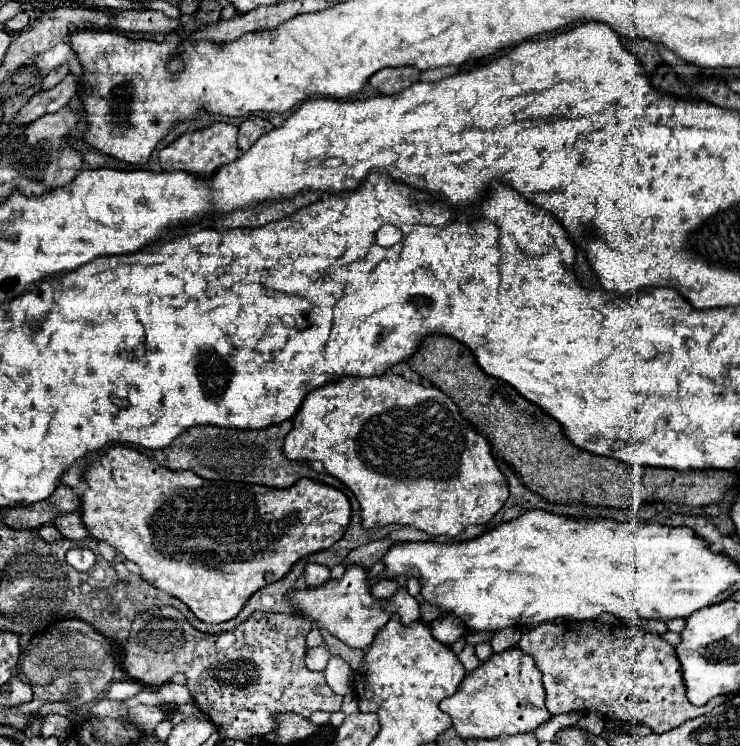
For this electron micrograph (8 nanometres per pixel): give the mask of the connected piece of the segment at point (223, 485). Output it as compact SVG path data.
M113 446L113 448L109 448L107 454L103 454L93 466L89 466L89 470L85 472L85 480L89 484L89 490L81 498L81 520L87 526L87 530L91 532L91 536L95 540L103 540L109 546L113 546L115 550L123 552L127 556L127 560L135 562L141 568L143 580L151 582L159 590L165 590L165 592L177 596L181 602L185 602L189 606L189 610L199 620L209 622L209 624L219 624L219 622L235 618L253 592L257 592L259 588L283 578L299 558L303 558L307 554L313 554L313 552L319 552L319 550L325 550L331 544L335 544L345 534L345 528L351 522L351 504L349 504L347 496L341 490L337 490L333 486L327 486L323 482L317 482L317 480L311 480L311 478L303 478L303 480L297 480L291 488L277 490L277 488L255 486L255 484L203 480L201 476L195 476L191 470L173 472L169 468L163 468L155 460L147 458L145 454L141 454L139 450L129 448L129 446Z

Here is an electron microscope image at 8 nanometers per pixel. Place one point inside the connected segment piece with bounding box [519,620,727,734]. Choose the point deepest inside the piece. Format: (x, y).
(626, 673)

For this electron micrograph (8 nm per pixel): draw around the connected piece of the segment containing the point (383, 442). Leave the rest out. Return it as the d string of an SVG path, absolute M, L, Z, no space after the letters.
M383 374L383 376L373 376L373 378L345 376L343 380L339 380L335 384L327 384L323 388L311 392L303 400L299 412L293 418L293 430L285 438L285 456L289 460L319 460L319 462L325 462L325 472L339 478L357 496L357 500L361 504L361 518L363 518L365 528L387 526L387 524L407 524L407 526L415 526L415 528L427 532L429 536L451 536L451 538L455 538L459 532L463 532L471 524L487 524L503 508L505 500L509 498L509 484L495 464L495 458L491 454L491 446L489 446L487 438L481 436L473 428L473 424L463 418L457 404L447 394L443 394L439 388L421 386L421 384L409 382L409 380L405 380L403 376L397 376L397 374Z

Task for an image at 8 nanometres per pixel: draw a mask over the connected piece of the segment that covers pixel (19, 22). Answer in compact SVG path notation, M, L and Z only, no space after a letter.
M21 12L21 14L17 14L15 18L11 18L11 20L7 21L5 24L10 31L22 31L23 29L29 26L29 16L25 14L25 12Z

